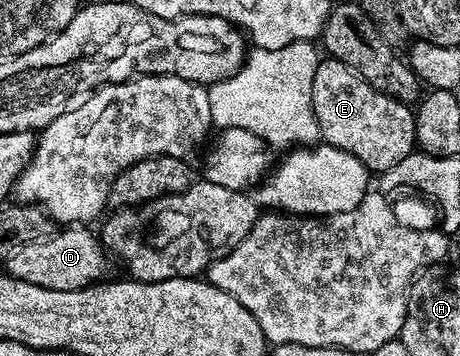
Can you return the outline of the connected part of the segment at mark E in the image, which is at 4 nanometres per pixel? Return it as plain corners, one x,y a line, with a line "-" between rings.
332,59
318,60
311,103
321,128
321,141
355,155
371,171
395,167
417,143
417,119
406,102
395,101
367,83
351,67

